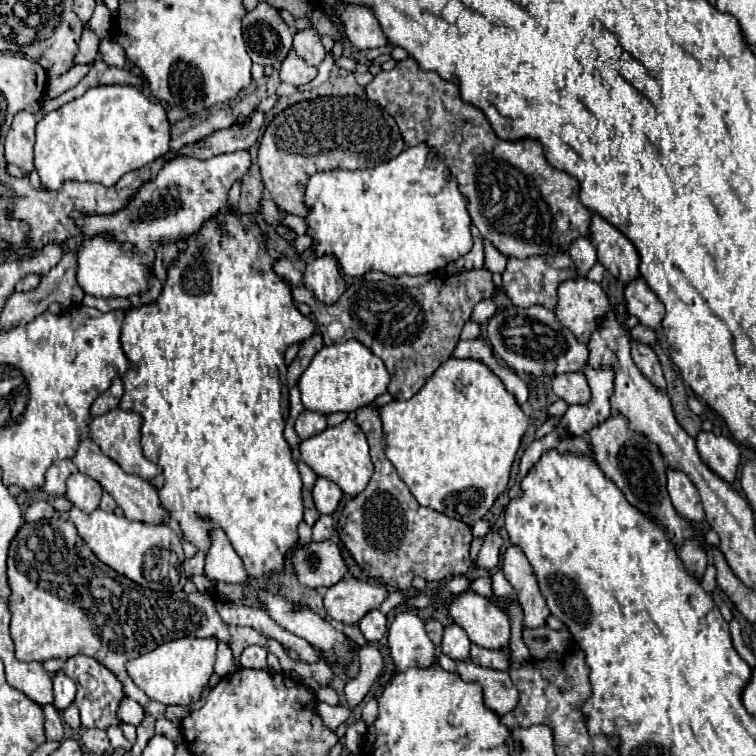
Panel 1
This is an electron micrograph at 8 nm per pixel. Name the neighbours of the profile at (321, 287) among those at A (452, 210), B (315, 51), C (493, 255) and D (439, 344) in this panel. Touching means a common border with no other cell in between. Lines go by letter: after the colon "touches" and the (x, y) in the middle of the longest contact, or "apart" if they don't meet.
A: touches (336, 261)
B: apart
C: apart
D: touches (319, 299)

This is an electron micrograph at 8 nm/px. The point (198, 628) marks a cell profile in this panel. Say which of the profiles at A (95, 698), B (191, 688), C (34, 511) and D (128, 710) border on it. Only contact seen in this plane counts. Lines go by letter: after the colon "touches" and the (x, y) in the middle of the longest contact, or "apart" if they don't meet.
A: touches (104, 667)
B: touches (151, 651)
C: touches (39, 519)
D: touches (135, 701)

